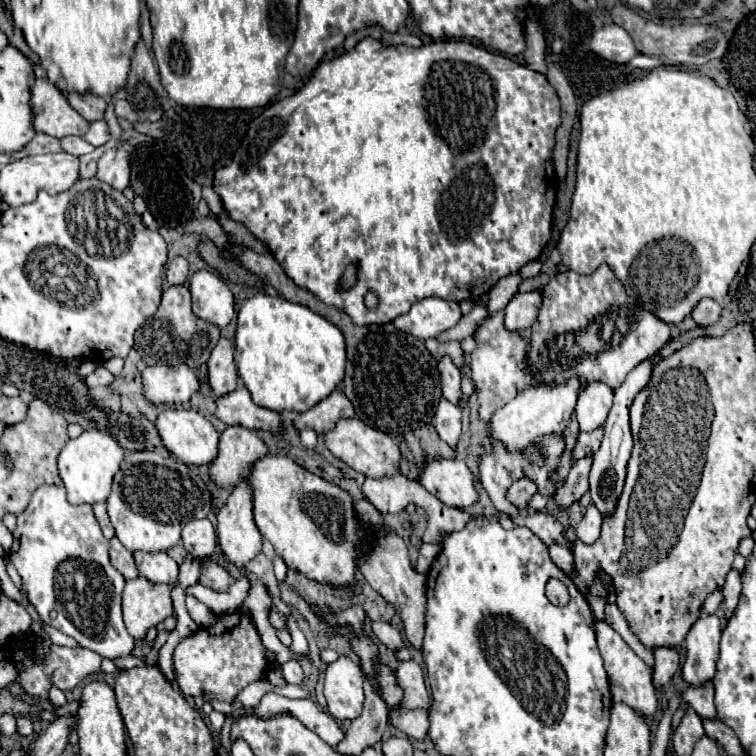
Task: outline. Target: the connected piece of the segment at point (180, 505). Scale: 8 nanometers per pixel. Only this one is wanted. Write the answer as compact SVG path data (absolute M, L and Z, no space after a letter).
M144 450L126 454L118 474L114 476L112 494L108 496L108 516L116 530L118 540L130 550L144 550L144 552L160 552L170 550L180 542L180 532L188 520L194 518L206 518L212 510L212 494L204 480L200 478L198 470L194 470L194 476L188 474L188 466L180 460L176 460L170 454L162 454L156 450Z

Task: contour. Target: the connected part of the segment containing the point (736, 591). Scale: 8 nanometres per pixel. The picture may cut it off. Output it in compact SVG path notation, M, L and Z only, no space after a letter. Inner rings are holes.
M730 570L728 576L726 576L726 584L722 588L726 618L732 618L732 612L736 612L736 604L738 604L738 598L740 598L740 588L742 588L740 586L740 572Z

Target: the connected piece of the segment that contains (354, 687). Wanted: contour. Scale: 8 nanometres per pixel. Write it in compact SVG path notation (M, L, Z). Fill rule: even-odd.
M340 656L336 662L328 664L324 672L324 696L328 702L328 712L338 720L354 720L362 712L364 704L364 674L356 660Z

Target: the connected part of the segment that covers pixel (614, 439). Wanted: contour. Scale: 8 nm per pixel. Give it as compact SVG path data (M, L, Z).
M644 360L642 364L638 364L622 382L622 386L618 386L614 390L614 406L608 414L608 420L604 424L604 438L600 444L600 450L594 454L592 460L592 470L590 470L590 496L592 496L592 504L600 510L602 516L612 516L614 508L616 508L616 500L620 498L620 492L624 488L624 480L626 480L626 464L630 460L630 452L632 452L632 432L630 432L630 404L634 400L634 396L648 384L652 374L652 364L650 360Z

